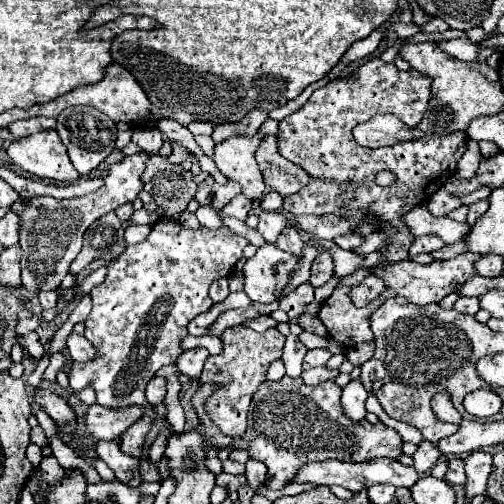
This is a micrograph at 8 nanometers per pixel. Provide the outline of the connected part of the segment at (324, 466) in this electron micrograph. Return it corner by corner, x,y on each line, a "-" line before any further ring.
375,458
369,462
341,462
341,460
323,460
323,462
305,462
297,474
293,476
293,482
297,484
321,484
321,486
343,486
351,492
369,488
373,484
393,484
393,486
413,486
419,480
419,472
415,470
415,466
405,466
397,460
385,460
385,458

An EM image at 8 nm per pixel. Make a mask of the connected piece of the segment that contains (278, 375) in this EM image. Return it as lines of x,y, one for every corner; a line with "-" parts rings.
279,358
279,360
271,362
271,366
269,366
269,370
267,370
267,378
269,378
269,380
281,380
283,376
285,376
285,364
283,364
283,360

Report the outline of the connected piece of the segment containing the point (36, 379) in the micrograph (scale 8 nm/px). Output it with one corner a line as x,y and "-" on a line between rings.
43,356
39,361
39,364
36,367
35,371
28,376
27,384
33,387
37,387
43,380
42,377
48,365
49,365
49,357

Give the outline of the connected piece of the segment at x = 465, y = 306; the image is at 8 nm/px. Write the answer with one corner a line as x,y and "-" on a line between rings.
459,298
453,306
453,310
461,314
475,314
479,310
479,300
477,298

